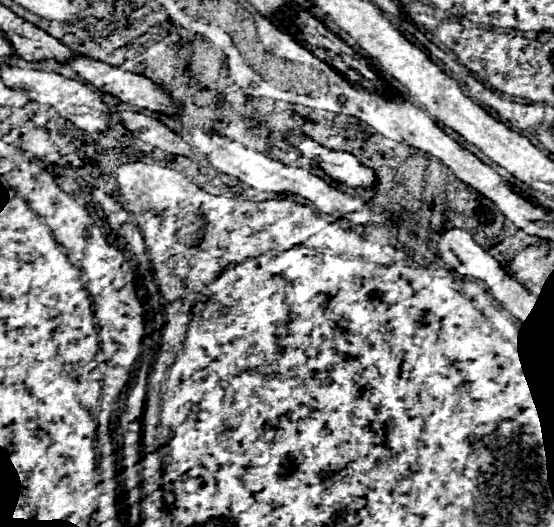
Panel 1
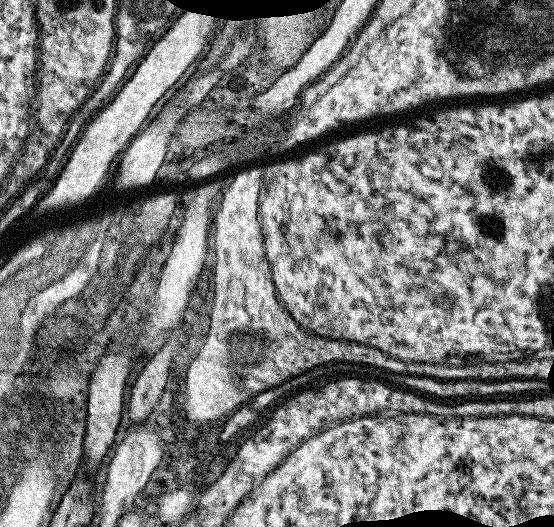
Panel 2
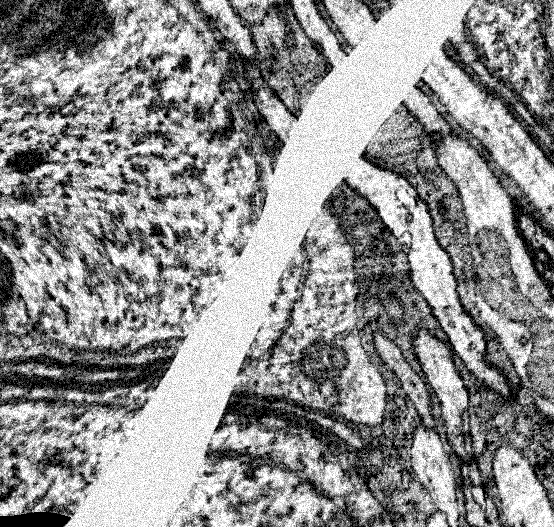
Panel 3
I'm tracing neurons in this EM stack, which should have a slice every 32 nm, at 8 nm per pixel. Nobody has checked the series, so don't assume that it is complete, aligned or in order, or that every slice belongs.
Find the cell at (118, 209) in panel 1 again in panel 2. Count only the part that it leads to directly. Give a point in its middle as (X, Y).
(245, 417)

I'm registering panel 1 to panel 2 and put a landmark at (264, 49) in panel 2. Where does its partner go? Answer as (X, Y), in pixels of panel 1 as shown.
(526, 242)

